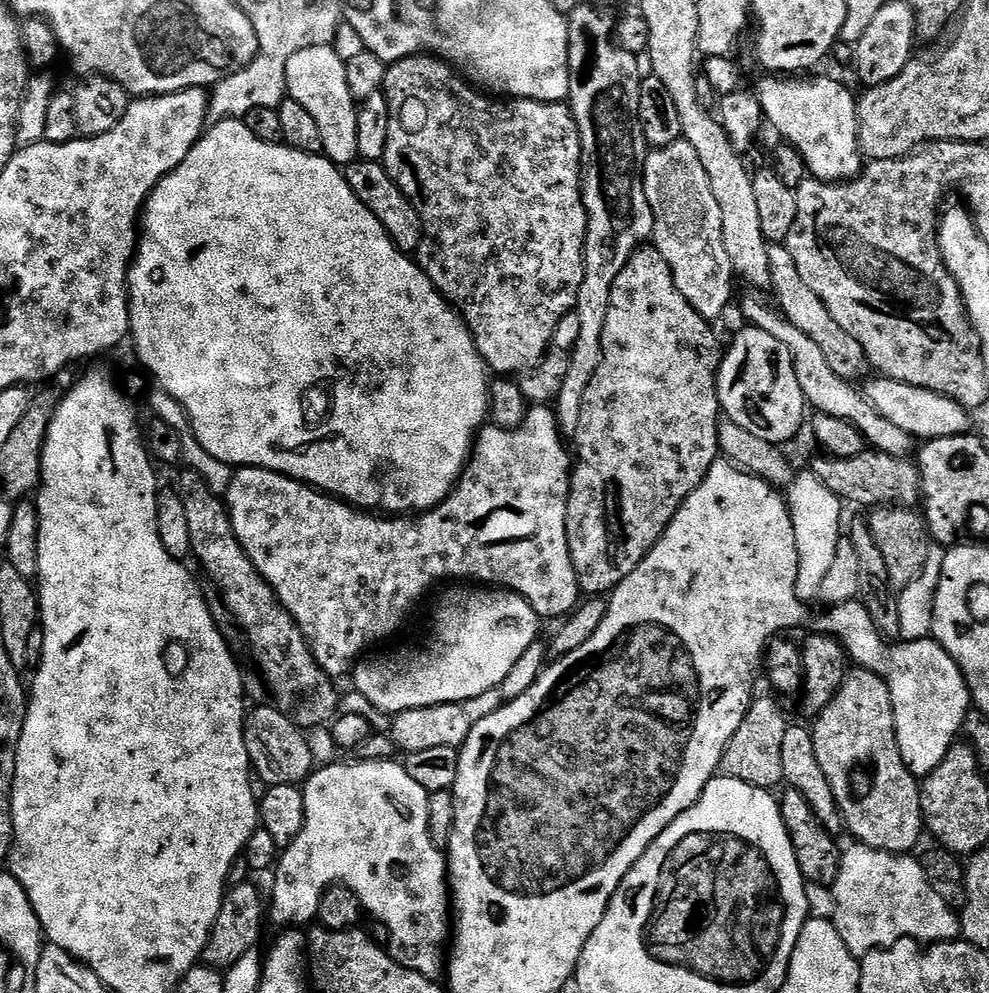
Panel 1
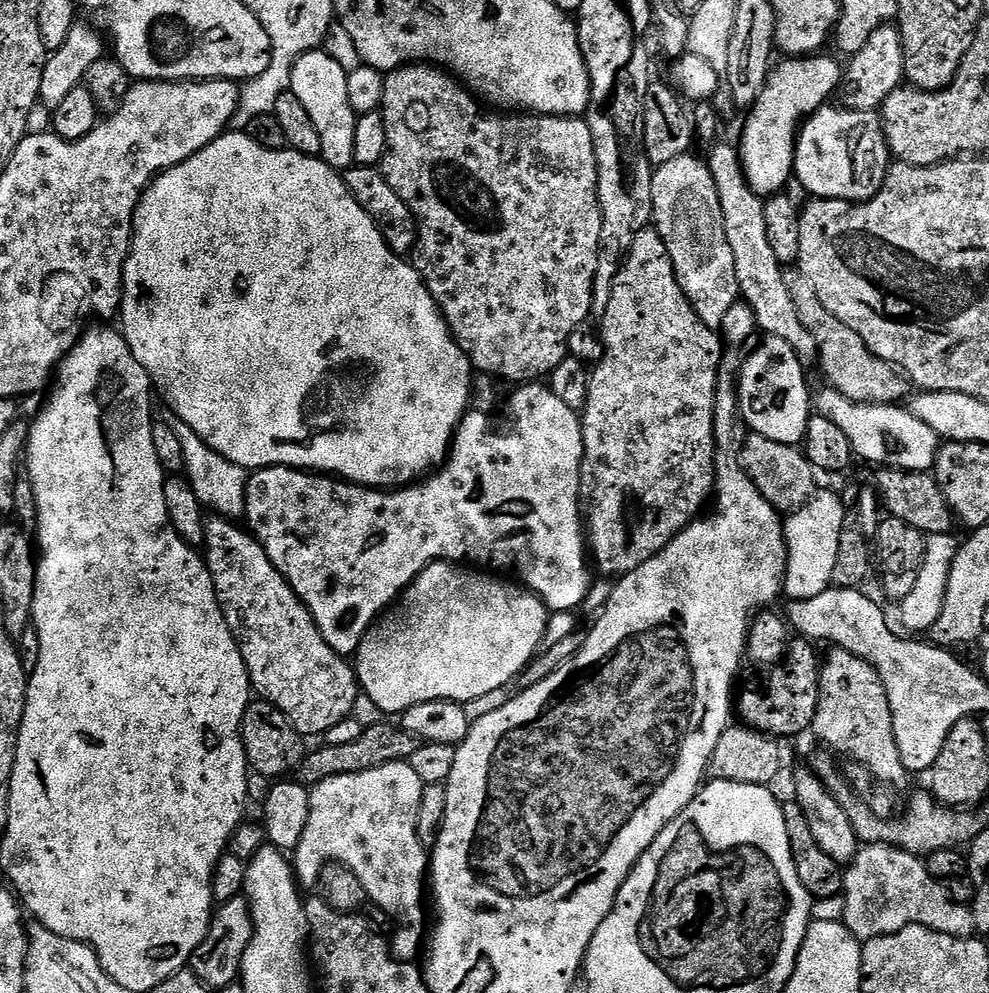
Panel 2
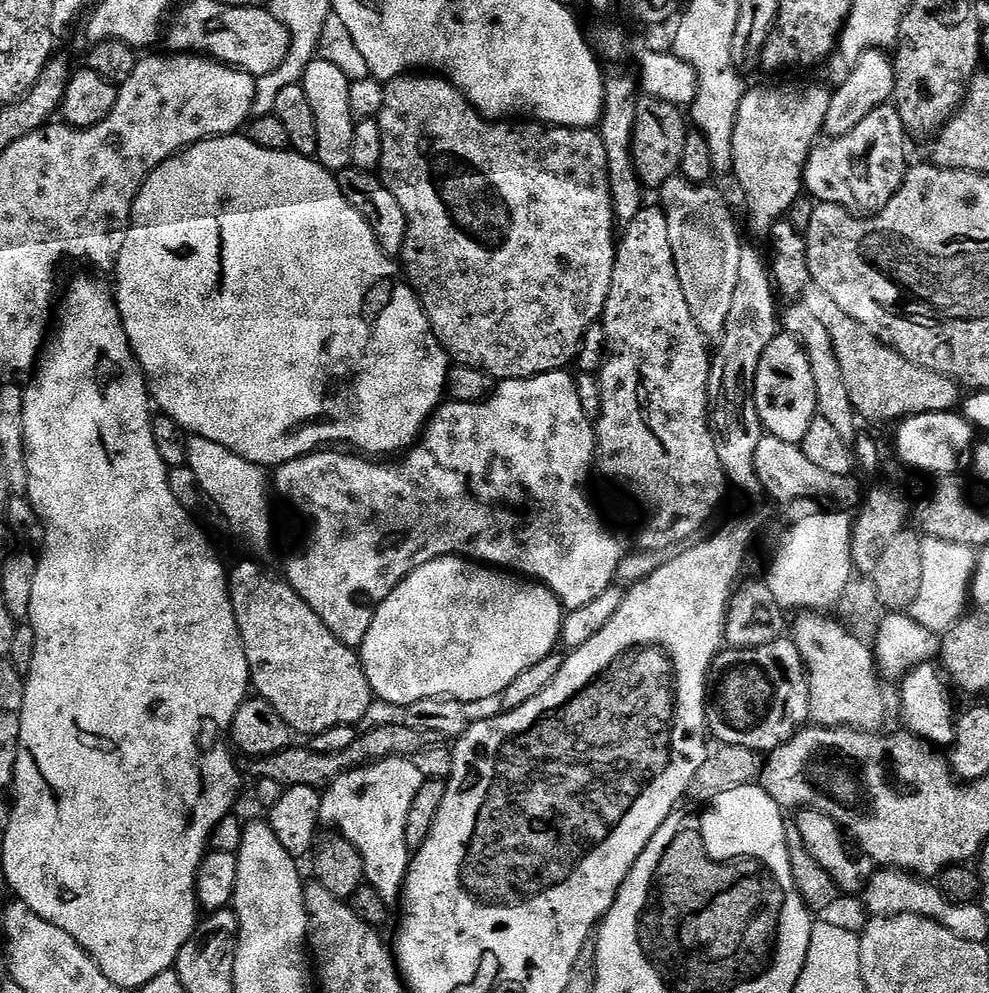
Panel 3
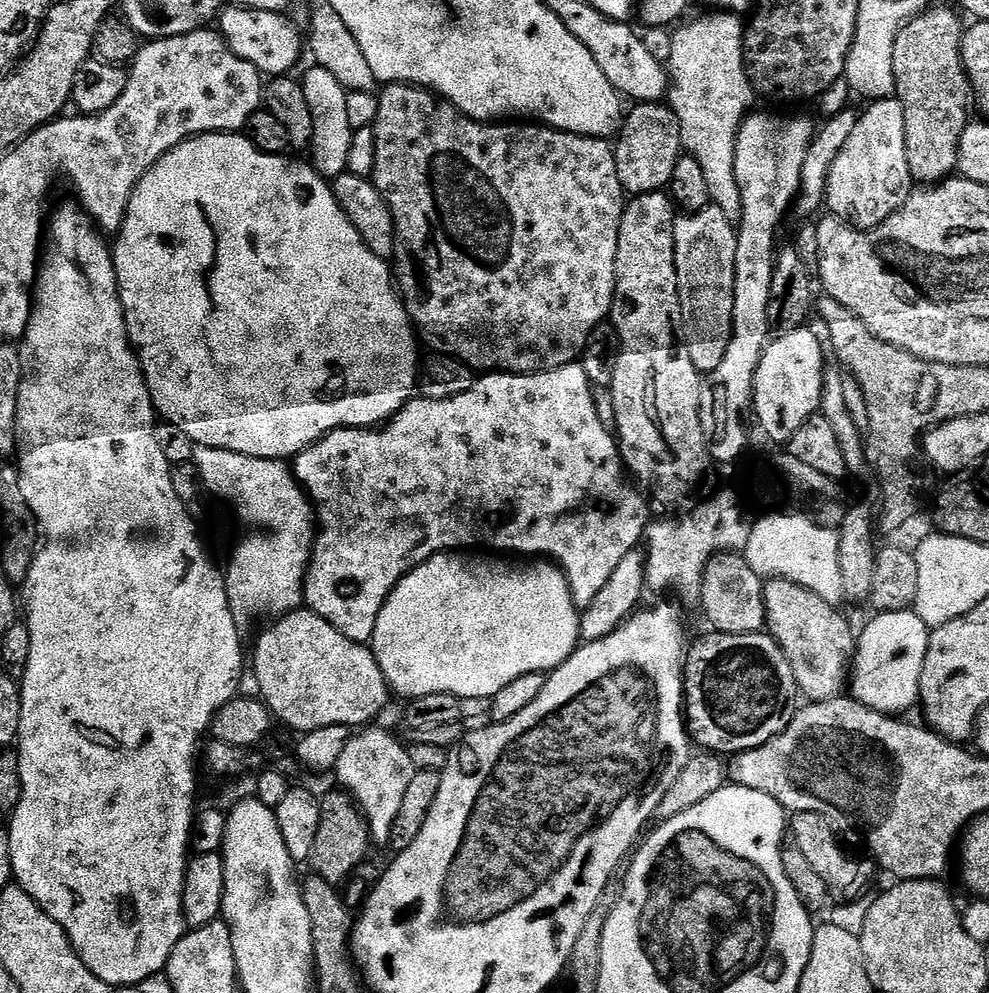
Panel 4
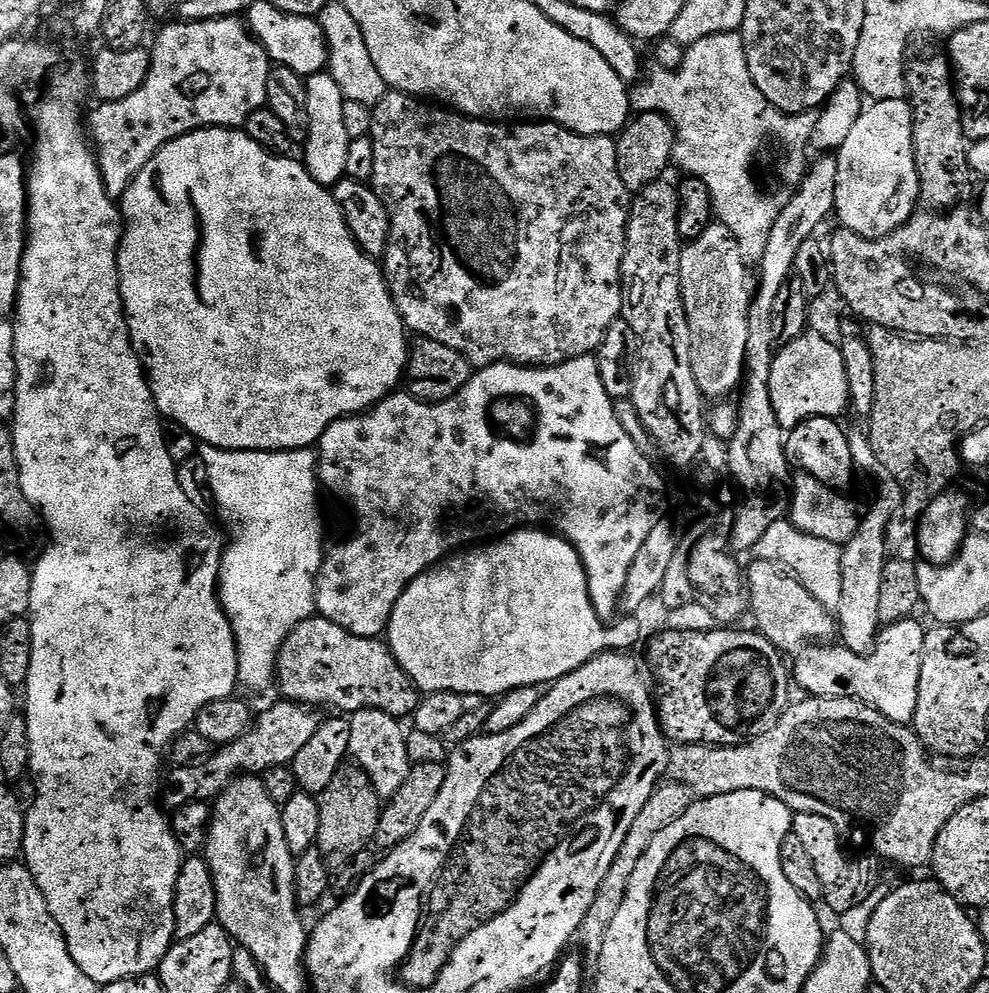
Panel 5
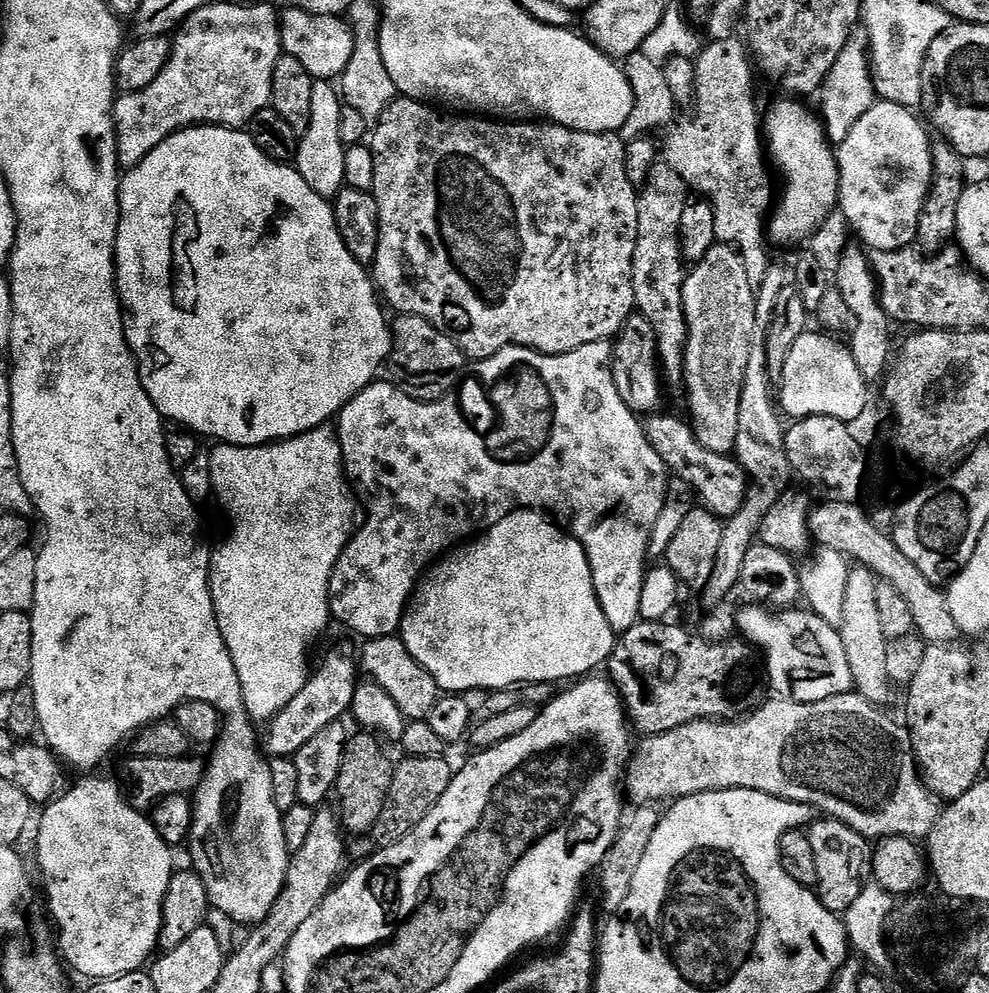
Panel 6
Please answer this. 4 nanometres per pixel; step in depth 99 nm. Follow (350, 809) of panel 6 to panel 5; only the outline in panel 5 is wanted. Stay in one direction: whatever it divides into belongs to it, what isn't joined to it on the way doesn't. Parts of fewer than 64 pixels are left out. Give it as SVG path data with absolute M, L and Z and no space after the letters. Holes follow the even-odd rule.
M346 762L334 774L334 782L319 793L318 838L316 848L329 865L344 864L361 855L376 839L378 822L382 811L382 797L376 792L374 782L355 762Z

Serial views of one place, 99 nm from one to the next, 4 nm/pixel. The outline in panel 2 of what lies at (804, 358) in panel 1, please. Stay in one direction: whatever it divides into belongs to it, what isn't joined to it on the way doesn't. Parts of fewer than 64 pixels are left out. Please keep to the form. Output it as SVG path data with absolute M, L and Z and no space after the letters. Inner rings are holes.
M823 386L814 392L814 412L822 418L830 418L850 438L853 457L865 460L881 469L900 469L908 472L931 473L936 467L936 455L940 453L940 435L922 418L900 404L863 404L838 394L831 386Z

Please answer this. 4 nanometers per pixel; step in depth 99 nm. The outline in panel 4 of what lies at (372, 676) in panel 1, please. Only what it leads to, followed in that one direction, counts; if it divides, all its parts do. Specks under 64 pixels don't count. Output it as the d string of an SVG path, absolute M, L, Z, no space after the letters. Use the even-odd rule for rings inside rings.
M453 550L450 552L439 552L437 556L430 557L425 564L419 564L412 572L407 572L398 582L398 586L388 596L380 614L378 622L374 628L374 634L370 641L370 647L373 654L376 656L376 661L382 666L382 674L388 680L389 689L393 693L396 692L400 696L408 696L409 701L422 698L426 694L450 694L451 696L459 696L461 700L469 700L470 698L486 698L487 696L496 696L498 690L502 690L502 686L507 686L510 682L514 682L514 678L522 678L522 674L534 674L535 672L543 672L551 674L558 666L566 663L570 657L576 652L578 645L581 643L580 621L581 609L578 607L575 597L572 596L572 587L568 584L568 578L564 575L564 569L552 562L517 562L512 558L492 558L496 560L487 560L484 554L461 554L459 551Z

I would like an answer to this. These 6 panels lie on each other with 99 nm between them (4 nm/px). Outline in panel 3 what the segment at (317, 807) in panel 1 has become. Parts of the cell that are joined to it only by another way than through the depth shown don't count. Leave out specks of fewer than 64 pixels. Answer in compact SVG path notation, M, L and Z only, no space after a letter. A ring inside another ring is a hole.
M389 756L337 777L320 797L321 825L346 837L358 850L358 854L362 854L365 881L372 884L374 890L387 902L399 901L404 891L404 879L408 876L410 863L410 850L406 846L406 818L410 814L410 802L414 802L414 794L418 794L424 782L425 778L418 772L412 758Z

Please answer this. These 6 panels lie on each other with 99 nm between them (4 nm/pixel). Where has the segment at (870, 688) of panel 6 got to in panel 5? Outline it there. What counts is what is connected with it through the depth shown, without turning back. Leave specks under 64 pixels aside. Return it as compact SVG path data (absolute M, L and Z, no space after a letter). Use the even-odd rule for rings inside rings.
M891 491L884 492L869 502L868 509L863 509L862 519L859 521L855 534L842 548L842 598L839 599L834 617L843 647L860 655L868 655L872 651L882 627L878 618L880 591L882 591L882 570L888 565L890 559L884 535L888 529L888 523L892 521L893 516L899 513L900 504L904 501L903 492Z

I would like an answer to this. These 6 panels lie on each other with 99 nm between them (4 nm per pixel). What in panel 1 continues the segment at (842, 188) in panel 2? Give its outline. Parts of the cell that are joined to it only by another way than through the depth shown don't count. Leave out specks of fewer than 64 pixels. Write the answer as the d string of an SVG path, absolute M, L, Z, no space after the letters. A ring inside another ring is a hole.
M768 74L763 77L765 80L760 80L754 85L754 91L756 97L760 99L760 105L764 111L764 119L769 125L773 124L776 127L776 132L780 135L781 141L787 142L792 147L798 150L798 154L806 162L808 167L808 175L813 180L824 180L828 184L834 184L837 182L843 182L845 180L854 180L860 175L866 160L860 151L860 131L858 130L858 114L856 113L856 106L858 103L857 97L852 97L852 92L843 84L840 80L831 80L828 76L820 76L817 80L804 80L808 78L781 78L776 74Z

